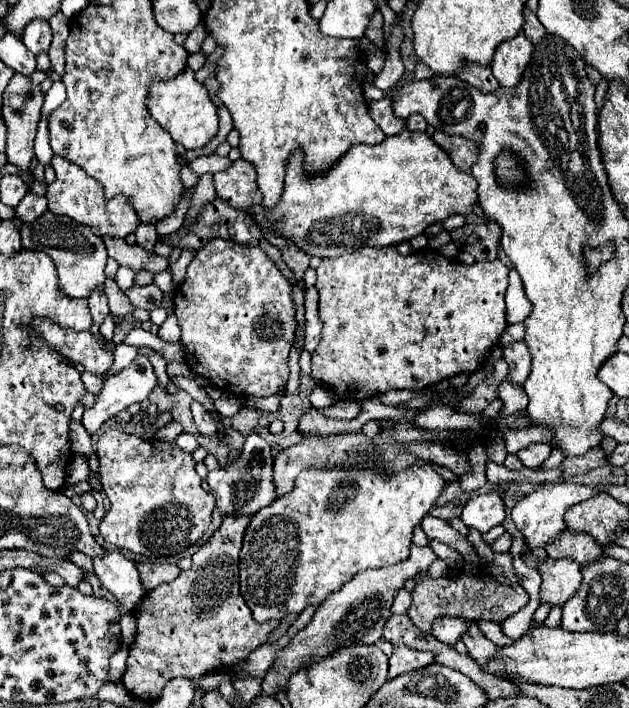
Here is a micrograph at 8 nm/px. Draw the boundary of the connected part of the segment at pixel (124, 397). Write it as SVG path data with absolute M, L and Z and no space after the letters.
M139 354L125 370L121 370L119 374L109 376L109 378L103 382L101 392L95 394L95 404L83 412L81 422L83 422L85 430L87 430L89 434L95 434L95 432L101 428L103 422L107 422L109 418L117 416L117 414L119 414L121 410L125 410L129 404L133 404L133 402L143 402L155 386L157 386L157 378L155 378L153 366L151 366L151 362L149 362L147 356L141 356L141 354Z

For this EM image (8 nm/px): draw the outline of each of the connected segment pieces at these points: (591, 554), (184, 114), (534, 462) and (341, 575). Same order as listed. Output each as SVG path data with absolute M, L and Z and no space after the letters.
M569 528L561 532L561 540L553 540L545 550L551 558L575 558L579 564L597 560L603 554L591 536L585 536L585 532L569 532Z
M191 68L179 72L173 80L153 80L149 88L147 108L153 120L187 150L203 148L219 130L217 106L213 104L207 88L195 80L195 72Z
M531 444L531 446L527 446L527 448L517 452L519 460L527 468L537 468L539 464L543 464L547 460L549 454L551 454L551 446L549 444Z
M431 462L391 474L359 466L303 470L295 488L257 512L245 530L239 580L253 618L267 622L303 612L309 604L321 604L361 570L405 560L413 528L447 486Z

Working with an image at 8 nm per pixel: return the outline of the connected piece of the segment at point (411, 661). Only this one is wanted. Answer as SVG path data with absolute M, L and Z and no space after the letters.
M399 646L393 650L393 656L389 658L389 678L393 680L405 672L425 668L431 662L433 662L431 652L421 652L421 650L411 650L411 648Z

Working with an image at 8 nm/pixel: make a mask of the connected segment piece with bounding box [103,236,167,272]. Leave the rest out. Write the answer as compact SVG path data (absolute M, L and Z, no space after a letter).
M103 236L103 242L107 246L107 252L111 258L115 258L121 266L129 266L135 272L137 270L149 270L149 272L161 272L167 270L167 258L161 256L149 256L141 246L127 244L125 238L111 238Z

